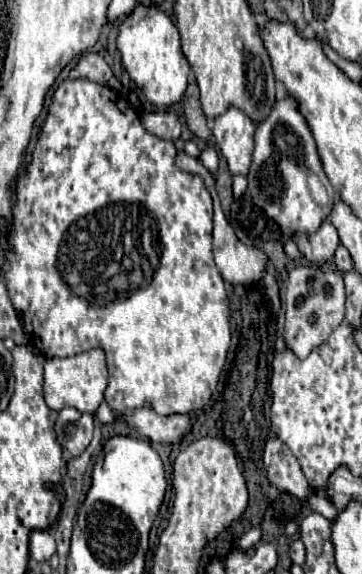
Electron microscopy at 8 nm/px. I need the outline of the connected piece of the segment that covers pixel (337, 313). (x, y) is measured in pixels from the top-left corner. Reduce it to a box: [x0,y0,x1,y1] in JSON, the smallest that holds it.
[283,266,345,360]

